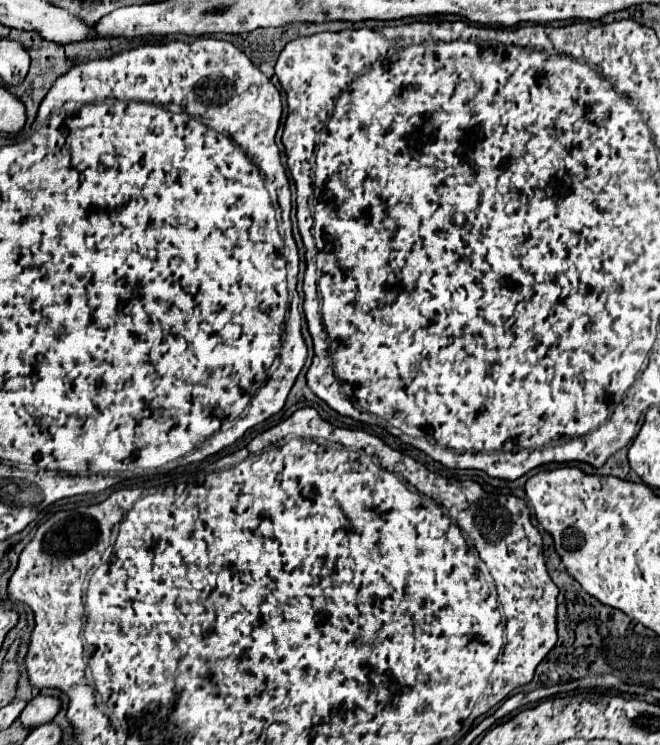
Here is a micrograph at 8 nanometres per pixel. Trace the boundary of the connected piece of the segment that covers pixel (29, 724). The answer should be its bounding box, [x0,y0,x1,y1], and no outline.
[18,696,62,728]

